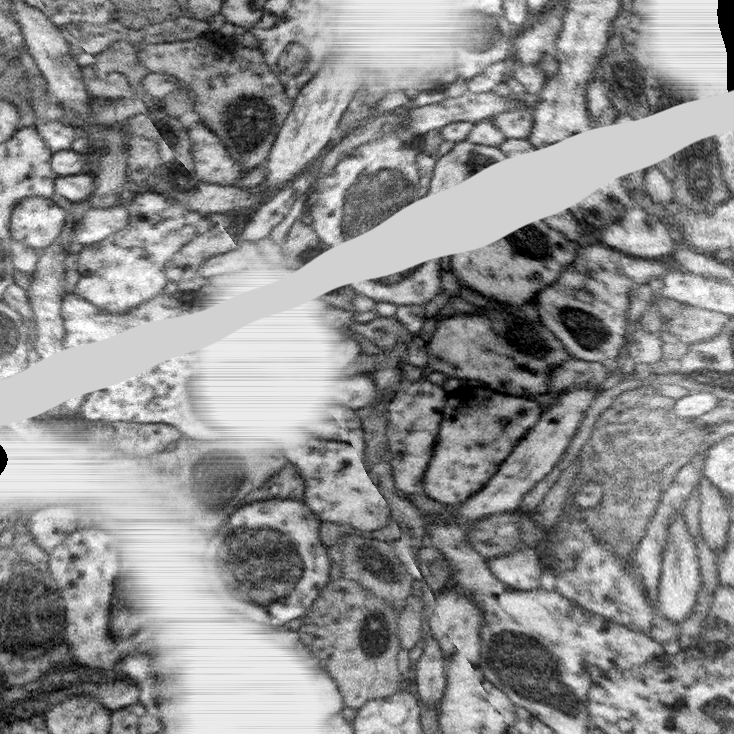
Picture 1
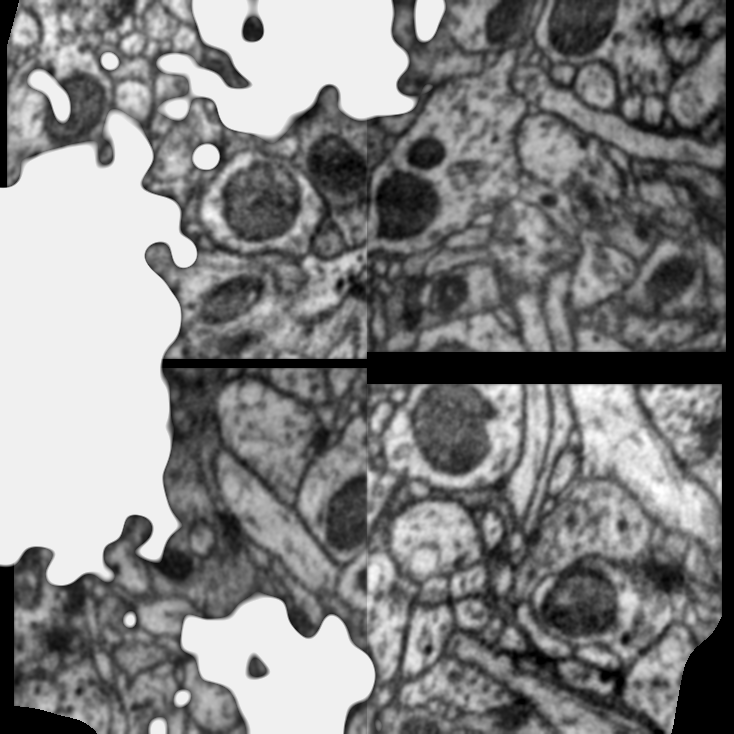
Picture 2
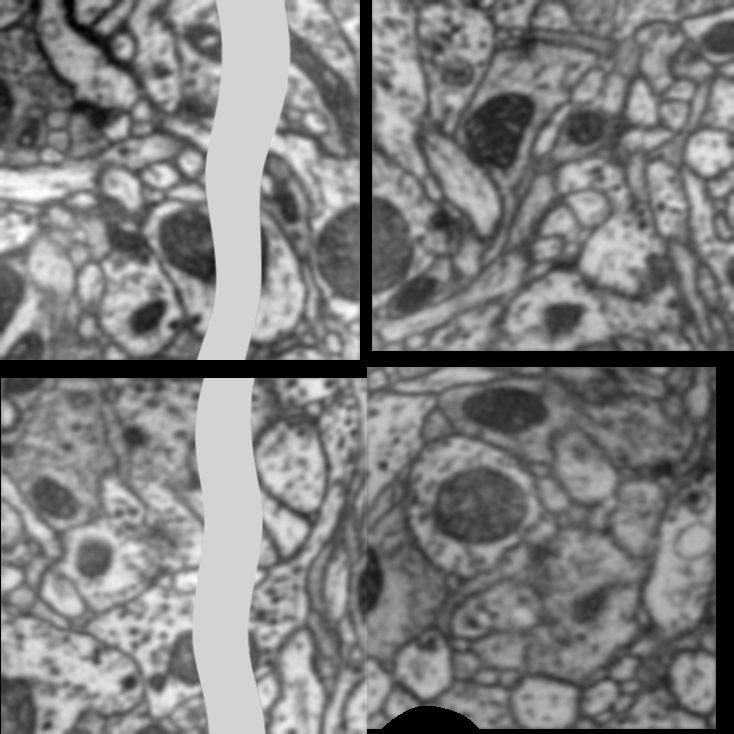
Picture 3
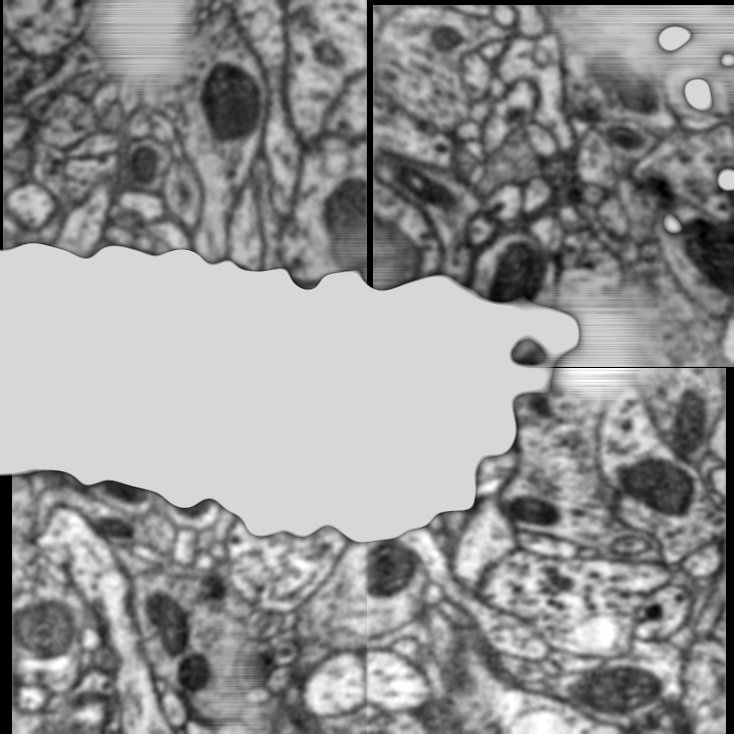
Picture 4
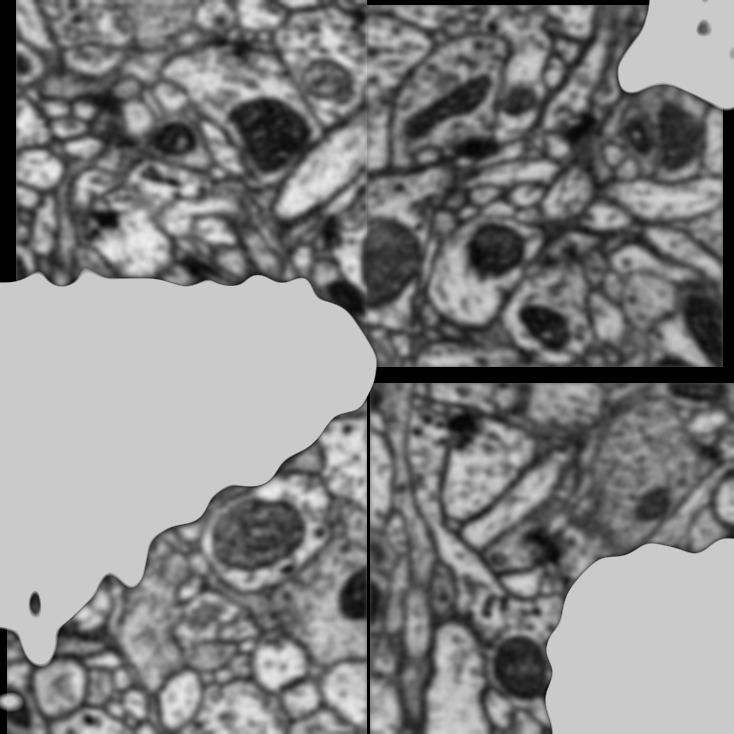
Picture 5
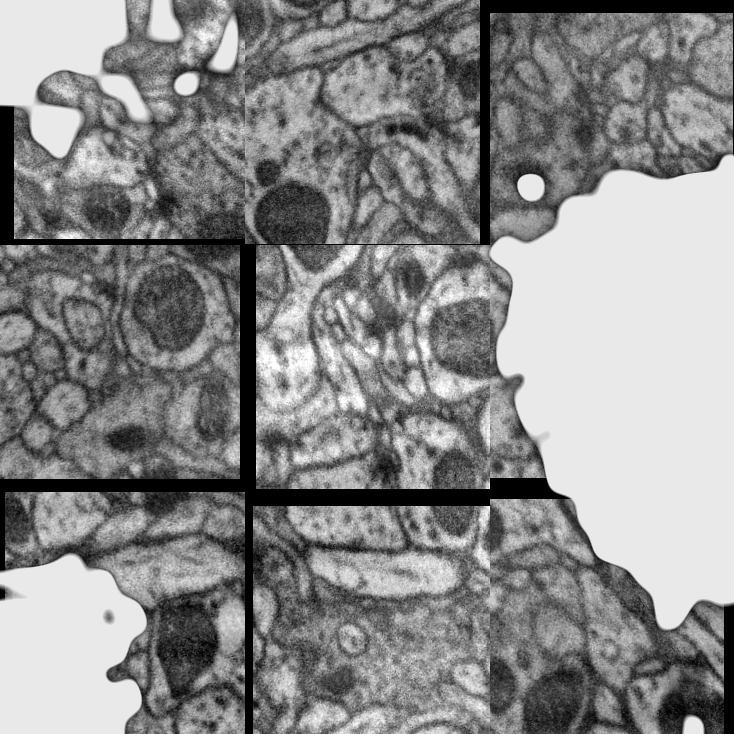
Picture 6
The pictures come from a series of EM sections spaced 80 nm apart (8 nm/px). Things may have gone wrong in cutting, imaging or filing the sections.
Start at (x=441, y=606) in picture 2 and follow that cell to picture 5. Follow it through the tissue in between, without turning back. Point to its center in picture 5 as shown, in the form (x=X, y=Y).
(x=602, y=216)

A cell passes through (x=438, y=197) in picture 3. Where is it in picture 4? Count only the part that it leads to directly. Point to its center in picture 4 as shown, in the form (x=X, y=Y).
(x=328, y=12)

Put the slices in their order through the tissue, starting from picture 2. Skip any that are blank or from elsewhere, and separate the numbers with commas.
2, 6, 1, 5, 3, 4

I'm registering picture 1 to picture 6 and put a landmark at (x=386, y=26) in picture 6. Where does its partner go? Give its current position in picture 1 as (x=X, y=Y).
(x=71, y=225)

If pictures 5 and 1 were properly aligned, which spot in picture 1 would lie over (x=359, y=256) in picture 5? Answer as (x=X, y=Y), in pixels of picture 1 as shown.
(x=337, y=214)

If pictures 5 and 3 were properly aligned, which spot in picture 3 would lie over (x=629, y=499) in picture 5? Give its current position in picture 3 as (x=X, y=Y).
(x=84, y=498)

